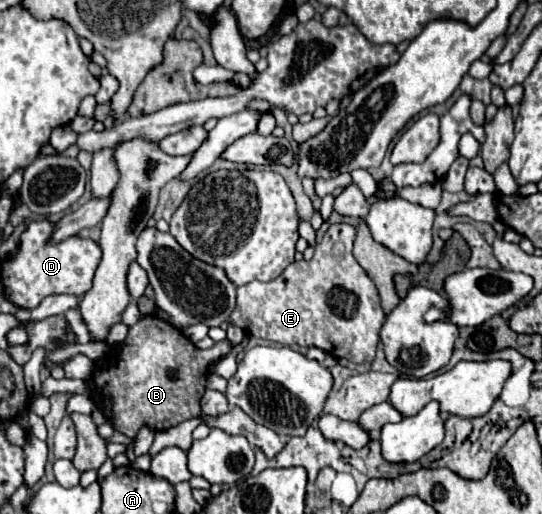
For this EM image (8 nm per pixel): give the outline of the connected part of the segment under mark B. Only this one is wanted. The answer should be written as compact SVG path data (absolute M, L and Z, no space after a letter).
M144 315L130 327L128 337L116 351L104 373L100 373L98 387L112 401L114 427L136 437L142 425L154 431L174 427L190 417L200 415L200 397L206 389L208 363L230 351L230 343L224 339L212 349L196 349L194 343L174 325L158 315Z

